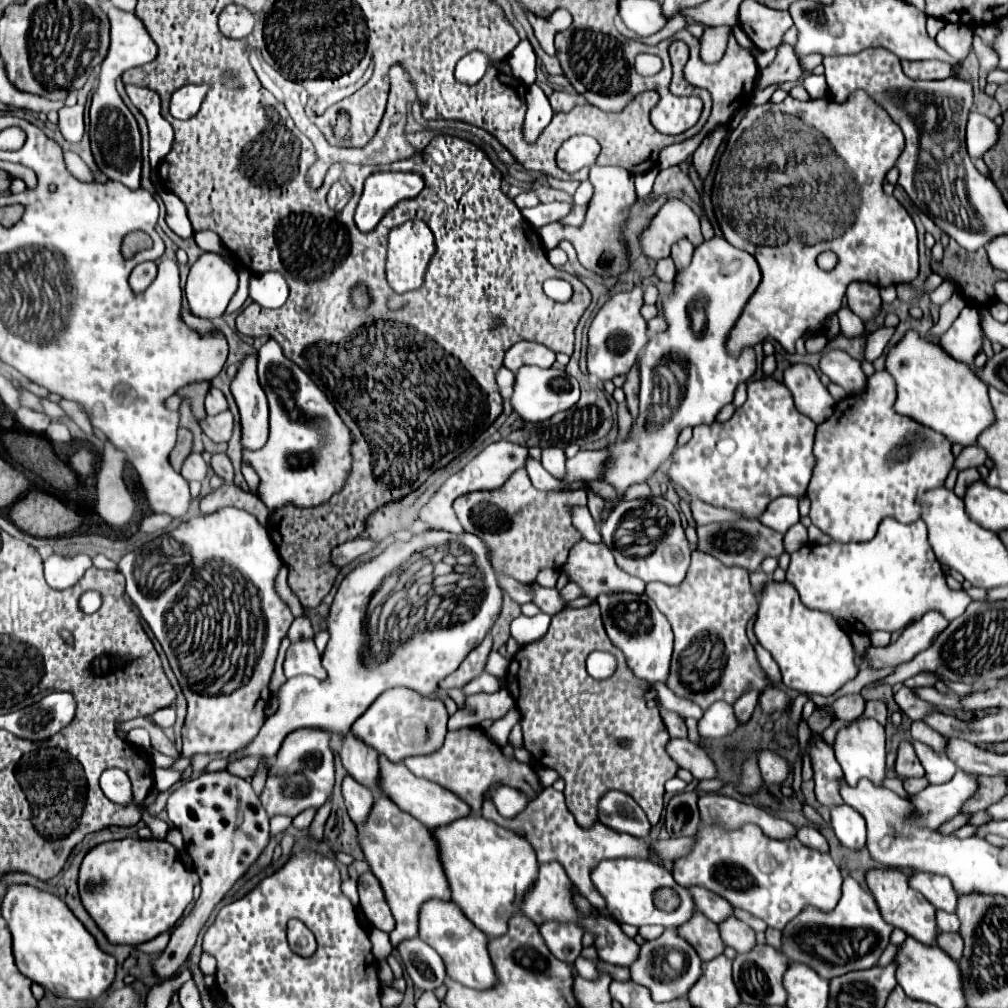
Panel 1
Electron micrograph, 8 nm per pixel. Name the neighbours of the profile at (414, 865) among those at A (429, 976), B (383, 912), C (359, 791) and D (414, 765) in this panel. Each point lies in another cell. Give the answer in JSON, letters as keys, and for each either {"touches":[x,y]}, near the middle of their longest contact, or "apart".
{"A":{"touches":[405,939]},"B":{"touches":[385,899]},"C":{"touches":[369,813]},"D":"apart"}

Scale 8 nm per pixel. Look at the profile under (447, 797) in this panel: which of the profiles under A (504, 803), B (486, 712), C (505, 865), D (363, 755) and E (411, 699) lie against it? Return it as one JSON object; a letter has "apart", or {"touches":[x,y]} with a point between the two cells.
{"A":"apart","B":"apart","C":{"touches":[452,822]},"D":{"touches":[379,773]},"E":{"touches":[389,759]}}

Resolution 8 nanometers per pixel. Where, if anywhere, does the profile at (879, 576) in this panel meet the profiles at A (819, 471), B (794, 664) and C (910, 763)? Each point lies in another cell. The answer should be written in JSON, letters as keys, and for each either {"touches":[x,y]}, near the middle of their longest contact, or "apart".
{"A":{"touches":[877,529]},"B":{"touches":[805,604]},"C":"apart"}

